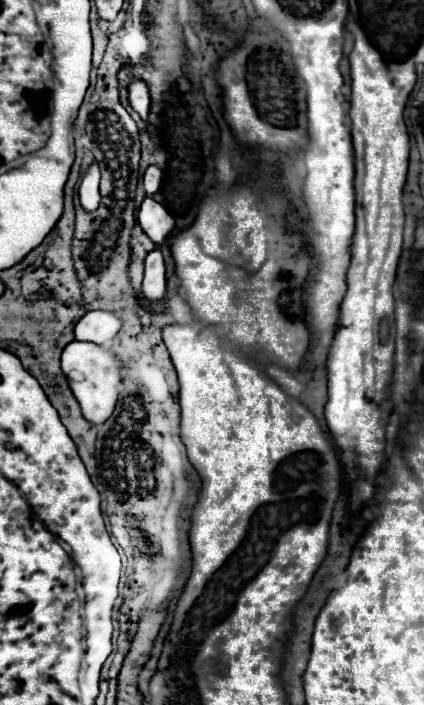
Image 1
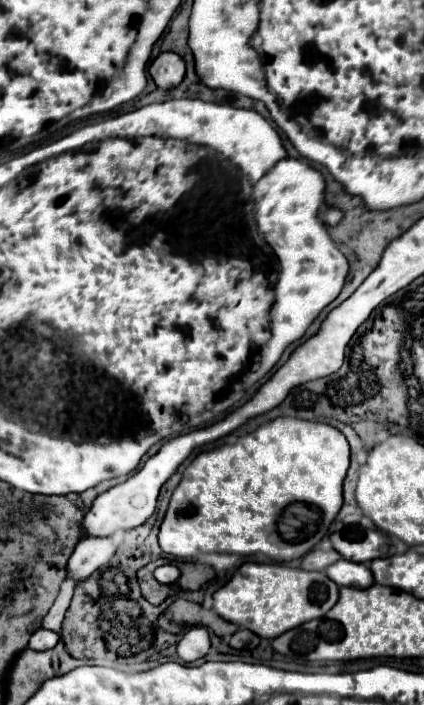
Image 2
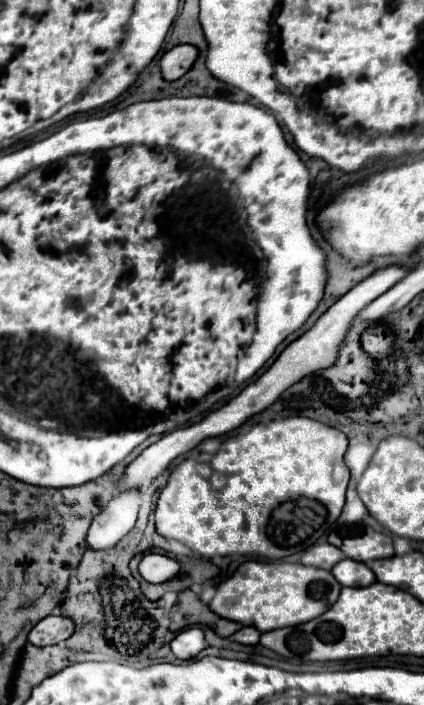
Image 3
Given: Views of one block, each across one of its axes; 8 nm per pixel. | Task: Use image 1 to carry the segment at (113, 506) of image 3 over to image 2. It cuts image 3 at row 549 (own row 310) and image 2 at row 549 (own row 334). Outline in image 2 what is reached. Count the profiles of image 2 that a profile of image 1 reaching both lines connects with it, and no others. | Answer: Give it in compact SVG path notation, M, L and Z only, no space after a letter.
M86 538L76 544L74 554L68 560L68 576L74 582L82 582L90 578L98 568L110 562L114 554L114 544L108 542L110 538Z

